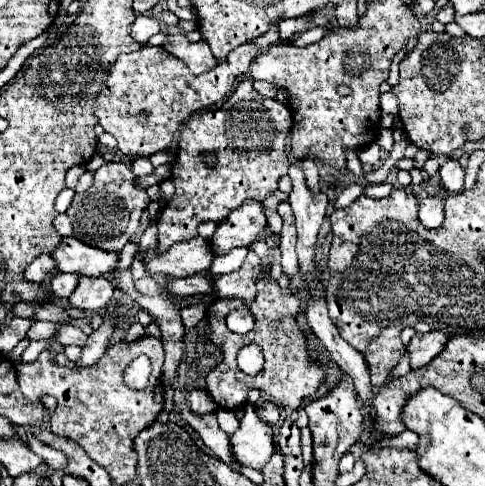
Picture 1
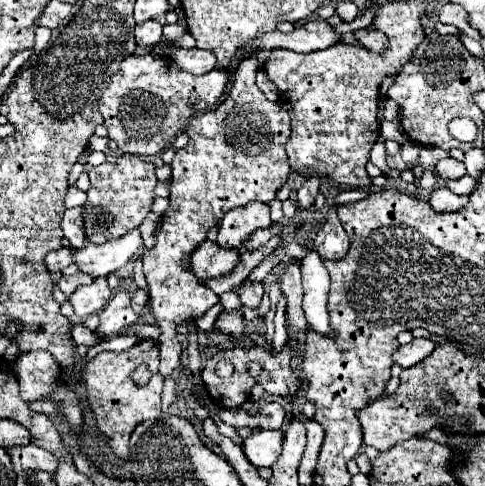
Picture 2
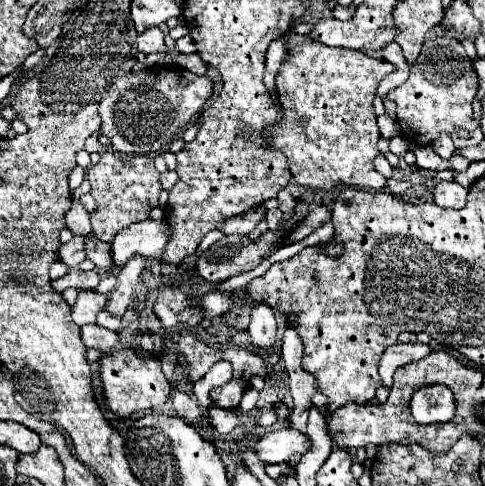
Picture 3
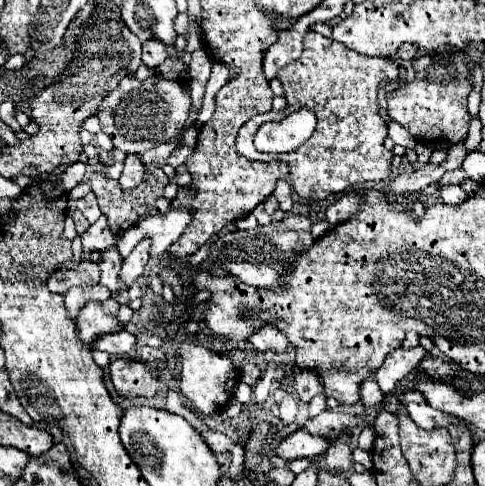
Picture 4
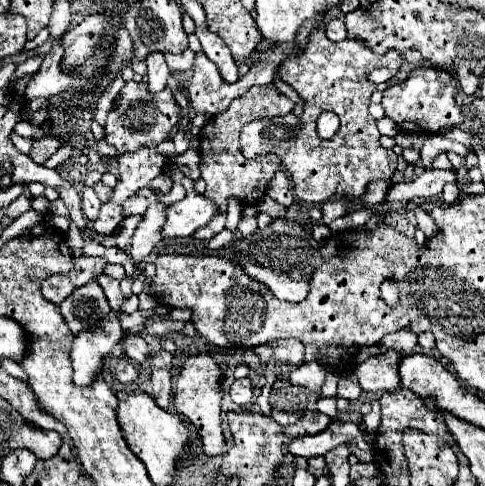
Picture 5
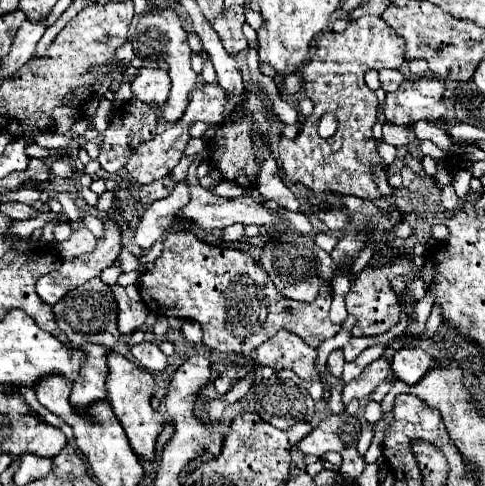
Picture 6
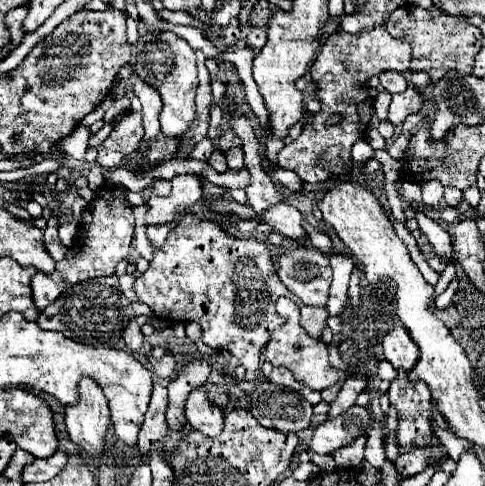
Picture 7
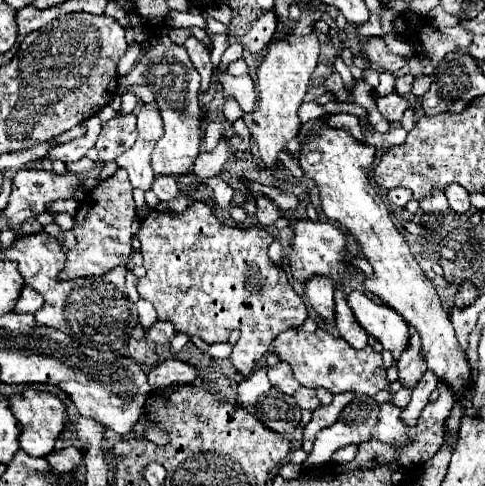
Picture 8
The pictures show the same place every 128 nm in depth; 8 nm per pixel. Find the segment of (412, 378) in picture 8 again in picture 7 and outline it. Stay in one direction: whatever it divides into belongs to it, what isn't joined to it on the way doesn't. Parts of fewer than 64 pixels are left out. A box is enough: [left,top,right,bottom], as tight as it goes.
[388,372,448,466]

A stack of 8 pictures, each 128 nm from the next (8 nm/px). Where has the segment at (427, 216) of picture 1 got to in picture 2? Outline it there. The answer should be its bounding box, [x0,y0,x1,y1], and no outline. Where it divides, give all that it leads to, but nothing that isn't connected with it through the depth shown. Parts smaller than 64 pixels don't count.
[428,188,468,214]

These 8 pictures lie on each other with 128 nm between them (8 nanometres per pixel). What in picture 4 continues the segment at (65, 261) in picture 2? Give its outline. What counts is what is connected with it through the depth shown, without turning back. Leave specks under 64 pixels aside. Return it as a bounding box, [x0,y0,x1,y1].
[82,216,116,254]

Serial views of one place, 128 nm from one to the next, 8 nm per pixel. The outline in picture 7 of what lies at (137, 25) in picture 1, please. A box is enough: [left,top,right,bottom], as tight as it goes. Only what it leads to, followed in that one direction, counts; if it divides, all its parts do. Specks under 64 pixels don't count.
[132,80,162,148]

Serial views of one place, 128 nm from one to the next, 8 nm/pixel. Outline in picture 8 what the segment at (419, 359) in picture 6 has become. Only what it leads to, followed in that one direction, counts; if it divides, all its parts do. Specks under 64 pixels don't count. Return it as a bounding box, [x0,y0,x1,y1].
[348,292,410,360]

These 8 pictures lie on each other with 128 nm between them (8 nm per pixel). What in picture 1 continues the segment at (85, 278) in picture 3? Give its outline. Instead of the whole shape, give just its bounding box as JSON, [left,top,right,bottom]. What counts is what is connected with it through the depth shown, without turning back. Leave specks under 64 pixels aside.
[50,274,80,298]

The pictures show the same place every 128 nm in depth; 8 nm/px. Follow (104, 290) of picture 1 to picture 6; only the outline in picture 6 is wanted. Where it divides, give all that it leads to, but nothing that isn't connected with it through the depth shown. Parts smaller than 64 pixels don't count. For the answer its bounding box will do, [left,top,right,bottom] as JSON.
[70,344,110,418]

